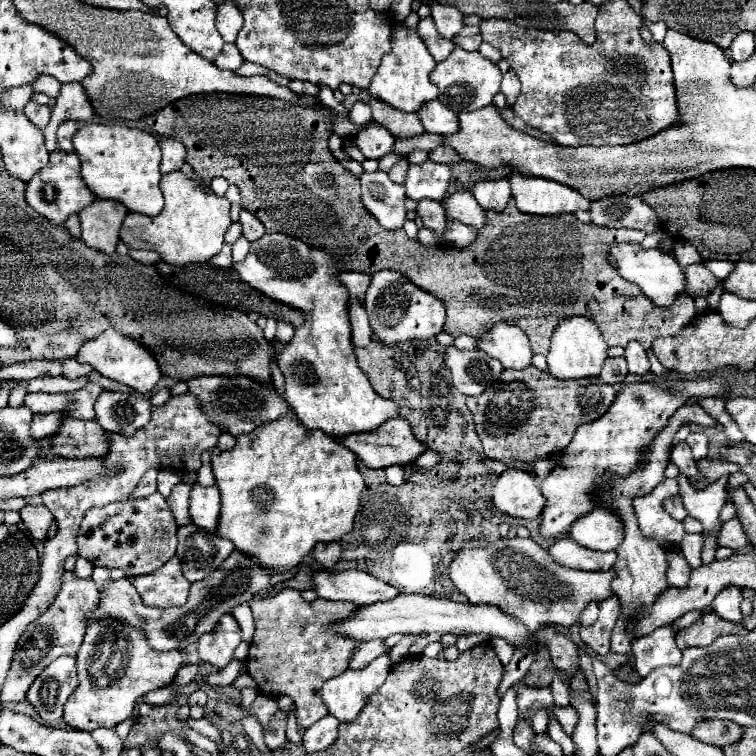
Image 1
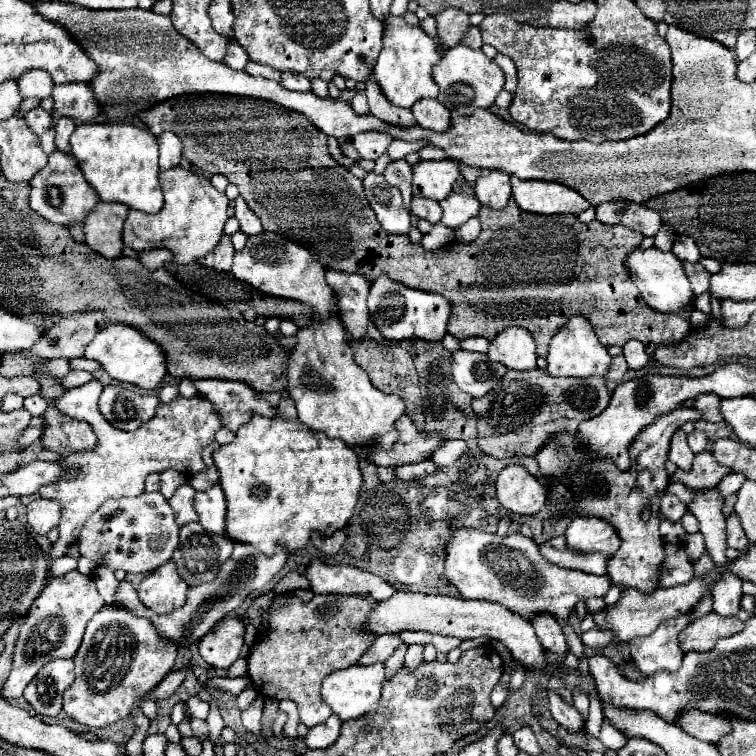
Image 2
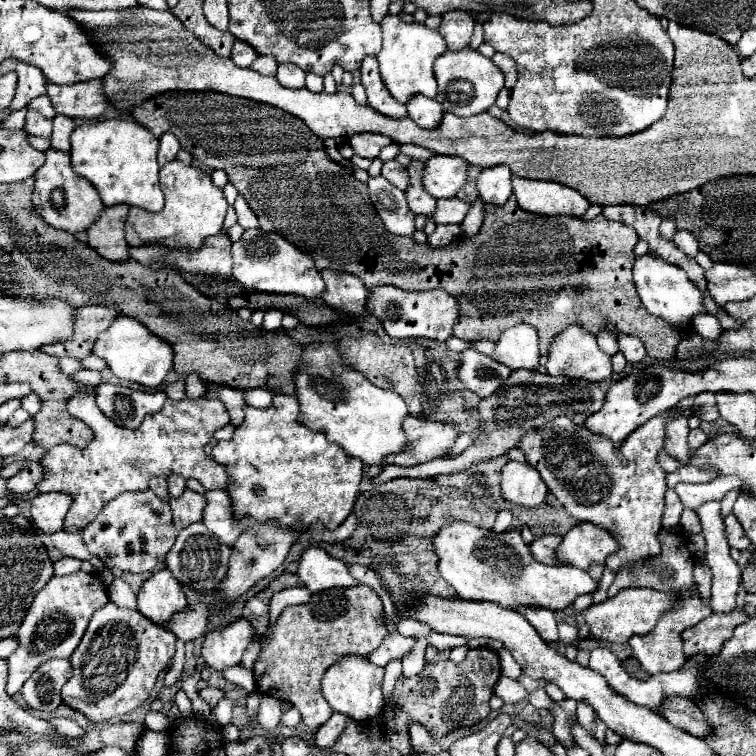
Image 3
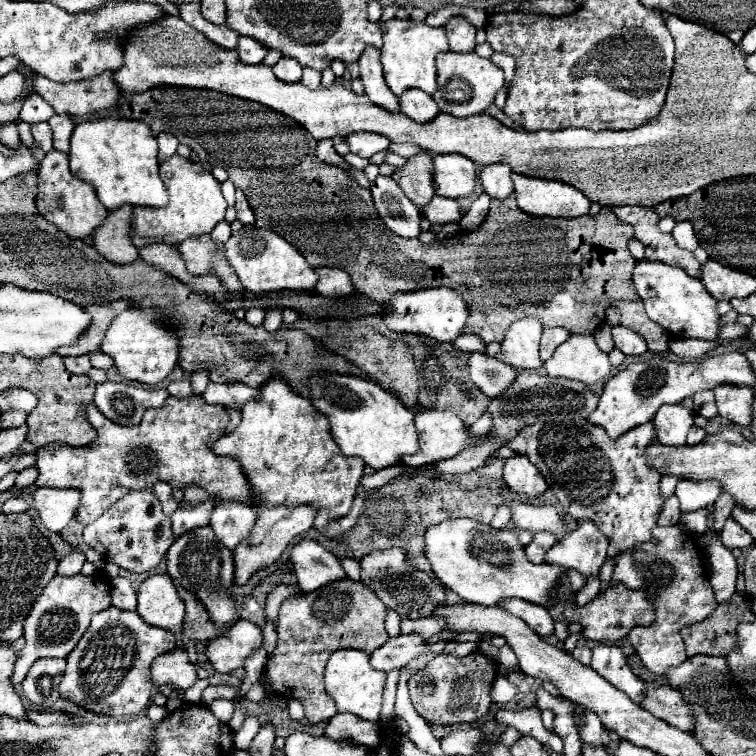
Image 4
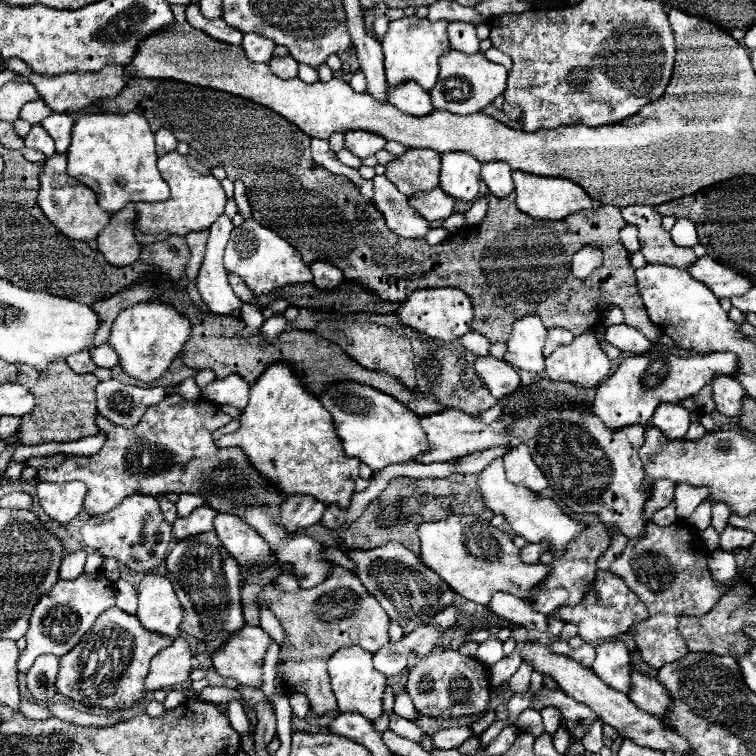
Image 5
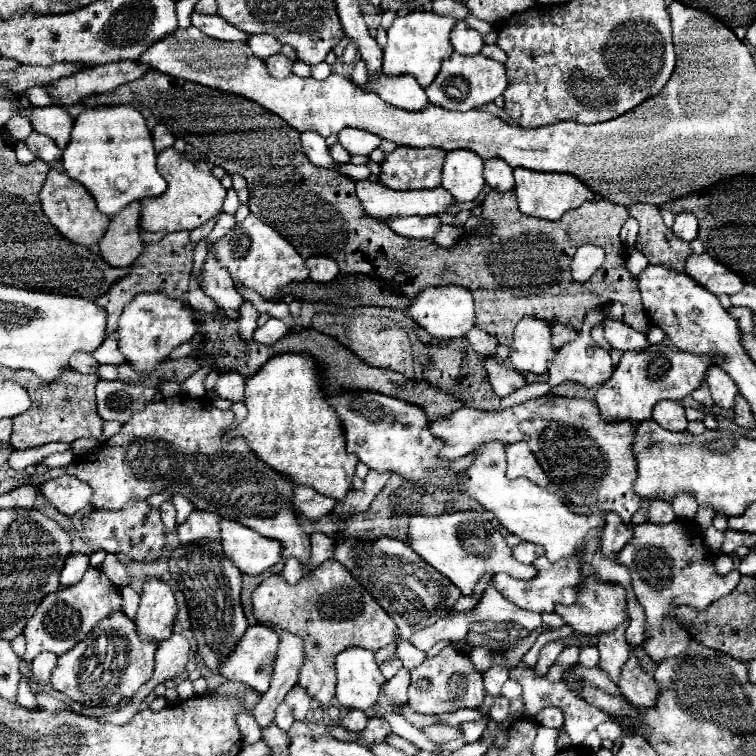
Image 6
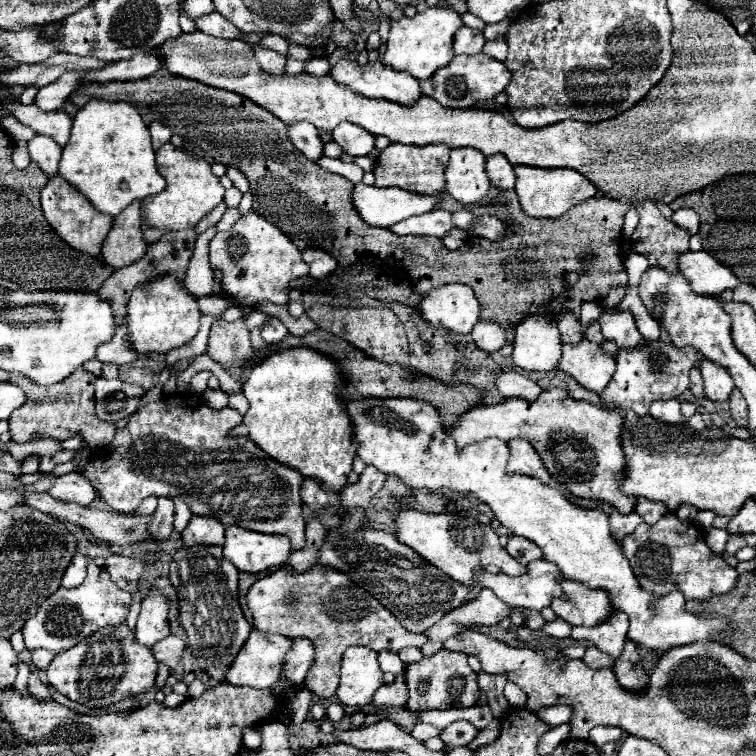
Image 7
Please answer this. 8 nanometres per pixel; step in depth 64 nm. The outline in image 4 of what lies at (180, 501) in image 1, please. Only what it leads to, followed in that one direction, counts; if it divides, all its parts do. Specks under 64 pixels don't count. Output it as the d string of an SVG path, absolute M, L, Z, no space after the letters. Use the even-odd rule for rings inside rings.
M206 500L204 504L196 504L192 508L184 508L184 504L180 504L172 516L172 532L176 536L182 536L182 534L192 532L196 528L208 526L212 510L214 510L212 500Z

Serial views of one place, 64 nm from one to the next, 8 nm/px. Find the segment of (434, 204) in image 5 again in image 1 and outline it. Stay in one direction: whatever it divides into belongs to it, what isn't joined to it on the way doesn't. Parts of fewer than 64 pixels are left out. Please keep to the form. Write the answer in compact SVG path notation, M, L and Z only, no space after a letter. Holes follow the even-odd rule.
M456 192L448 198L444 198L444 210L446 210L446 218L452 222L460 222L460 224L470 224L474 228L482 228L486 218L484 218L484 210L482 206L476 202L476 198L472 196L472 192Z

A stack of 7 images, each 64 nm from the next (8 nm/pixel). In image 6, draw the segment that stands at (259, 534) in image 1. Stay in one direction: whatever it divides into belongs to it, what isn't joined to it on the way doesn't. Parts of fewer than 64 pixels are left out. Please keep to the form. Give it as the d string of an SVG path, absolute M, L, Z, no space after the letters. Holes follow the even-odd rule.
M288 352L272 356L254 376L246 378L248 416L230 434L248 440L250 448L278 472L292 476L296 484L308 484L316 492L342 500L352 488L356 454L346 452L342 422L322 390L320 364L308 354Z

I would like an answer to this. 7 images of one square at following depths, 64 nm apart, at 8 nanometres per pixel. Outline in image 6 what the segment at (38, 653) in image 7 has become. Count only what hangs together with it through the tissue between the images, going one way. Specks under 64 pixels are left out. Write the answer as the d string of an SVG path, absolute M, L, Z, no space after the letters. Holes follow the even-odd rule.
M42 652L38 654L34 660L32 660L32 676L34 680L38 682L40 688L48 688L48 678L50 678L50 672L56 664L56 654L50 654L50 652Z

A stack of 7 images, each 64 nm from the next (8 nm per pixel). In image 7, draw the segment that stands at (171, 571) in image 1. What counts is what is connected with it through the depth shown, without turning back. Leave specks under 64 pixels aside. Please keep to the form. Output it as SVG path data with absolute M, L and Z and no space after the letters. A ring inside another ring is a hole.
M150 590L142 600L142 610L136 624L136 640L144 646L154 646L158 640L170 634L168 626L168 602L162 592Z

